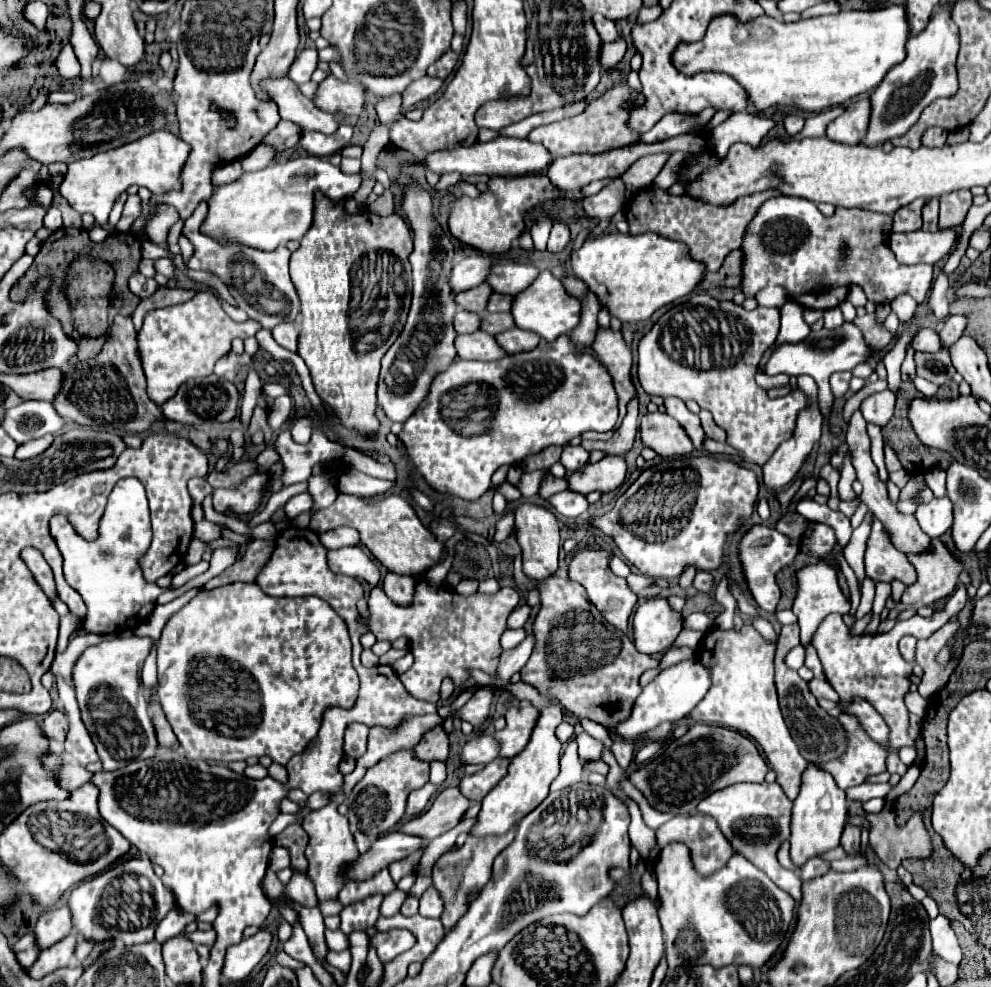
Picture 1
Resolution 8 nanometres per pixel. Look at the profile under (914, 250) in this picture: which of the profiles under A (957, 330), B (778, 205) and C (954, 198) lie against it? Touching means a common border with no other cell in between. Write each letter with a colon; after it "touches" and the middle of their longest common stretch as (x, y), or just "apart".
A: apart
B: touches (904, 263)
C: touches (948, 228)

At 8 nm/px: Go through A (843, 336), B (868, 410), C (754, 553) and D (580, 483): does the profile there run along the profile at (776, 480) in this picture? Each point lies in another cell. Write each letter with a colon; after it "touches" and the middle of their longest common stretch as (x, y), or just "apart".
A: touches (817, 390)
B: apart
C: apart
D: apart

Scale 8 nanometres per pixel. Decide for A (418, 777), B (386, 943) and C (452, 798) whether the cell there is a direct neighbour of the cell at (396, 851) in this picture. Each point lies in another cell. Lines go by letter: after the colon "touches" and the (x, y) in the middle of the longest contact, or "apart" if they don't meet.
A: touches (382, 834)
B: apart
C: touches (412, 834)

